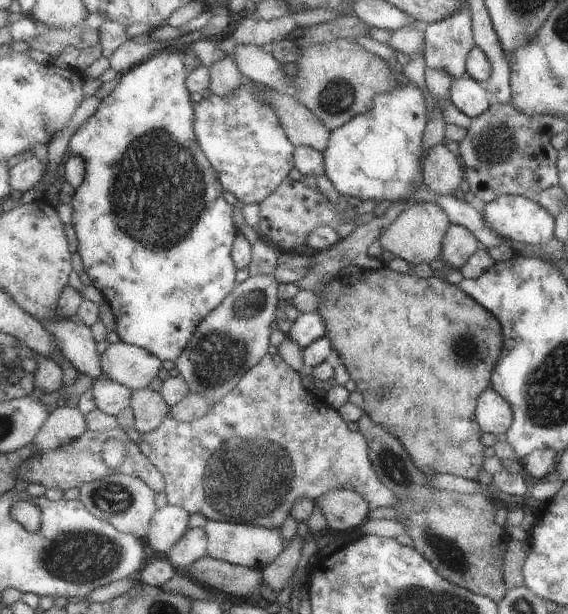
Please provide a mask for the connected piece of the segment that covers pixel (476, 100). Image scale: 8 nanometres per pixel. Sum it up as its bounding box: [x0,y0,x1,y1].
[448,76,492,118]

